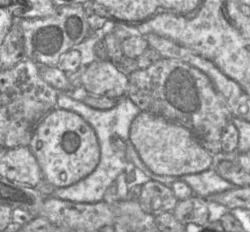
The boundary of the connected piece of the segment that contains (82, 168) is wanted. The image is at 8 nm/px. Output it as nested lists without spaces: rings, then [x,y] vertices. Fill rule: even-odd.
[[[54,107],[34,129],[29,149],[35,156],[43,179],[55,187],[68,187],[88,176],[97,167],[100,160],[100,146],[94,129],[77,113]]]

